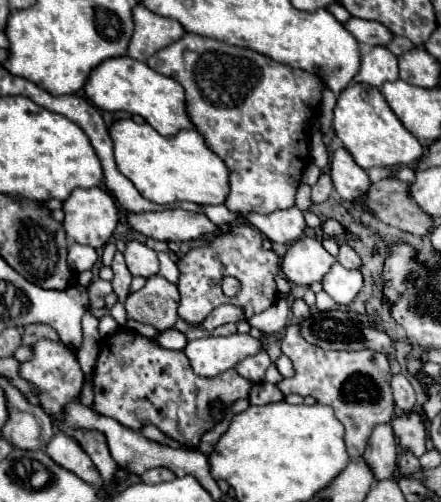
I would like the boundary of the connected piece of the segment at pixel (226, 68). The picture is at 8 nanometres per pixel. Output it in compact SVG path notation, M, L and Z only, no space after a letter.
M185 34L181 40L153 54L147 64L163 76L177 80L187 94L187 114L205 142L225 160L231 176L231 192L225 206L231 212L271 214L295 204L295 192L301 184L301 172L309 160L307 136L315 108L321 104L325 84L309 72L279 64L255 50L225 44L199 34Z

